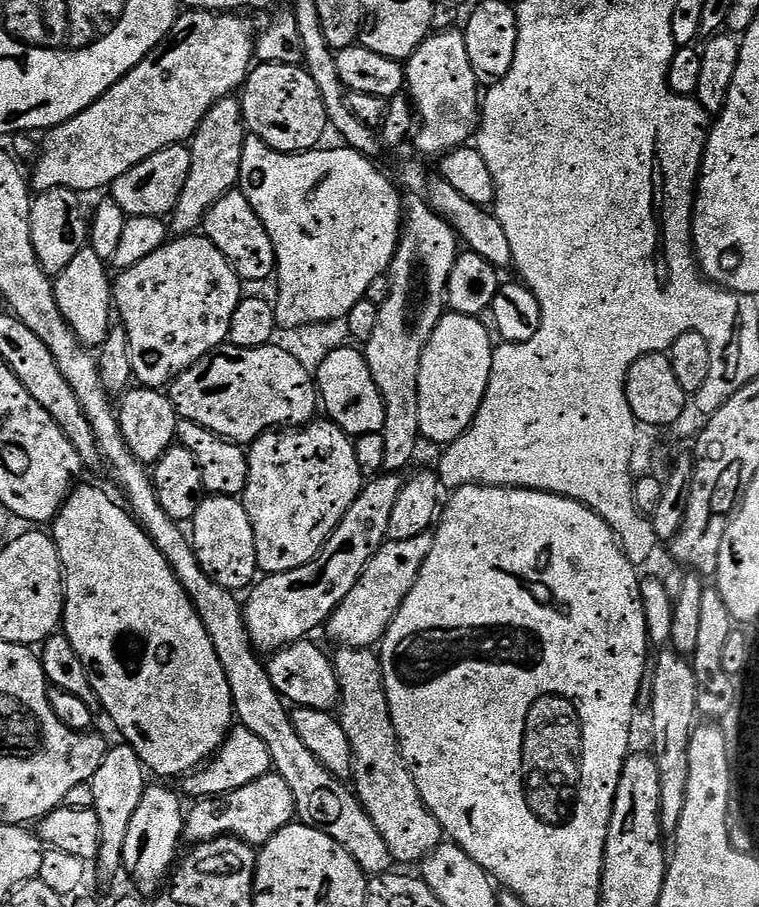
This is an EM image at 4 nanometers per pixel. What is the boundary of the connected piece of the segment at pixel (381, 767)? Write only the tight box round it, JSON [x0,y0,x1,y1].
[334,646,442,864]

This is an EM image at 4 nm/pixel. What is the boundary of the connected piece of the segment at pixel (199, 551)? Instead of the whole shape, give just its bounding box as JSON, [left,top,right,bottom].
[190,495,257,590]

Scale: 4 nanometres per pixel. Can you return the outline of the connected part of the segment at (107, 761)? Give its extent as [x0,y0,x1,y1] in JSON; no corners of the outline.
[91,744,148,876]

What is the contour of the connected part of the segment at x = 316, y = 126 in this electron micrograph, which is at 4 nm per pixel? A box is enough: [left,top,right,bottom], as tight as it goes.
[238,63,329,152]

